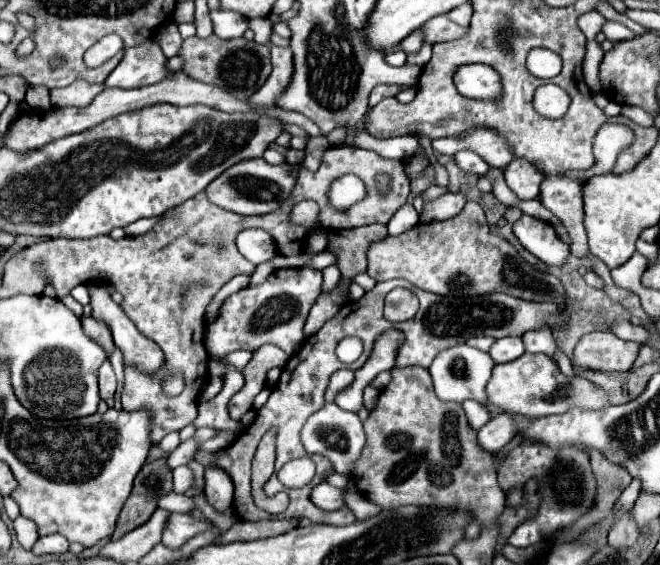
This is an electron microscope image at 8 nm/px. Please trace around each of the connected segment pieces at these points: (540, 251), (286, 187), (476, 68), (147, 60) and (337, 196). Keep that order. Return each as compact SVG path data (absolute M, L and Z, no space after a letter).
M522 214L512 230L520 244L544 264L564 264L570 256L570 246L558 238L552 224L540 218Z
M254 158L254 160L244 160L222 172L212 184L206 186L206 196L212 204L242 214L242 216L252 216L252 214L268 214L274 212L288 196L290 190L294 190L294 184L298 180L298 166L292 164L278 164L272 166L264 162L264 158Z
M486 64L460 66L454 74L454 84L462 96L472 100L498 100L502 92L498 72Z
M154 38L142 42L142 46L126 48L124 58L106 78L108 88L142 88L150 84L158 84L172 76L174 70L166 66L168 58L160 50L160 44Z
M350 174L338 178L334 184L331 184L328 198L334 208L348 208L366 198L366 188L362 180L358 180L358 176Z

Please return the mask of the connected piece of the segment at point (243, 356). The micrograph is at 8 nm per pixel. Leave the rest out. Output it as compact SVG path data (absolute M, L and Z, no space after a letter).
M235 351L226 355L224 358L227 362L242 371L244 367L248 364L248 362L251 360L252 356L253 353L249 351Z

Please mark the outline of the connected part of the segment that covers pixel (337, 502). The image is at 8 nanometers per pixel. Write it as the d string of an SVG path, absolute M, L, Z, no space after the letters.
M322 482L312 490L310 500L322 510L338 510L344 506L344 490L336 488L328 482Z

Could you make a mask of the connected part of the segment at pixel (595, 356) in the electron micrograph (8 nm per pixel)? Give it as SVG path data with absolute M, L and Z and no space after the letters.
M606 330L584 334L574 348L574 364L600 372L626 372L638 356L640 344L626 342Z

